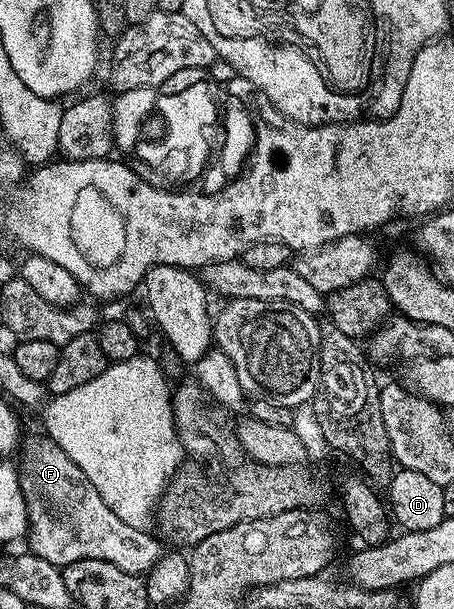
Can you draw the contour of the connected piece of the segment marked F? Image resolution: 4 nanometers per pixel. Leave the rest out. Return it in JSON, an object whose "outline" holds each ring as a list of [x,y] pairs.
{"outline":[[[41,432],[27,438],[19,446],[22,462],[19,464],[19,477],[25,506],[28,508],[29,529],[25,538],[27,543],[29,542],[30,553],[59,568],[75,563],[76,560],[95,559],[107,560],[128,574],[141,576],[149,573],[163,553],[160,539],[156,535],[151,536],[150,531],[146,529],[135,529],[124,524],[123,520],[104,504],[99,492],[96,492],[94,486],[86,480],[79,466],[71,460],[71,456],[67,456],[67,452],[63,452],[63,448],[55,444],[55,440]]]}

